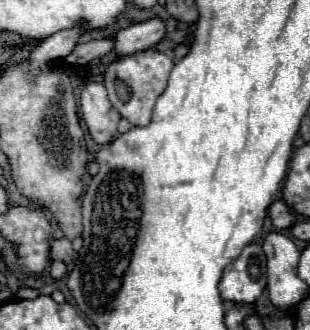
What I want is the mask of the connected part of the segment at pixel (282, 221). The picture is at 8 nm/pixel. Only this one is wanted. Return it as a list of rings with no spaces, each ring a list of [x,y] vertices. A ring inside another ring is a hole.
[[[274,200],[268,208],[268,216],[272,220],[272,226],[276,230],[284,230],[284,228],[290,228],[294,224],[294,218],[290,214],[290,208],[282,202],[282,200]]]

